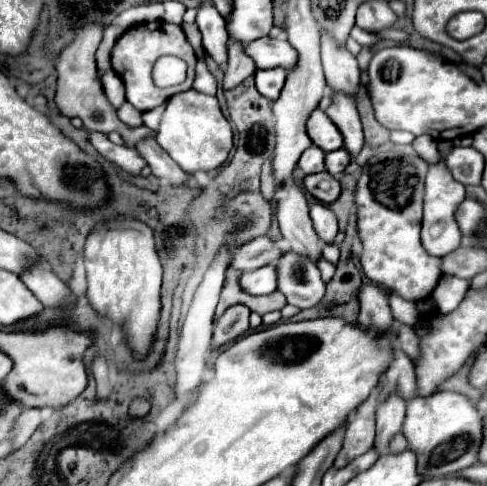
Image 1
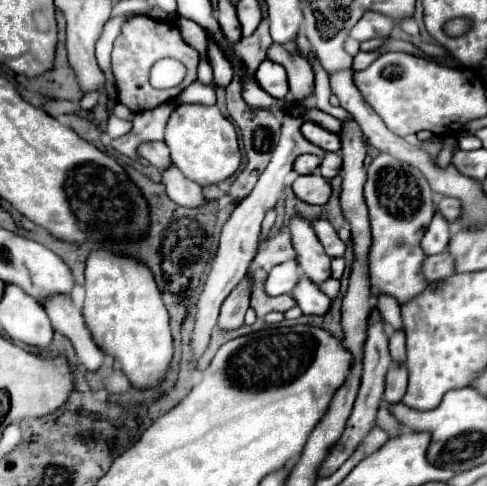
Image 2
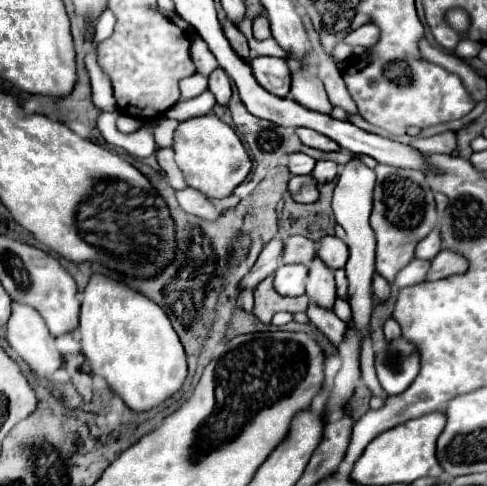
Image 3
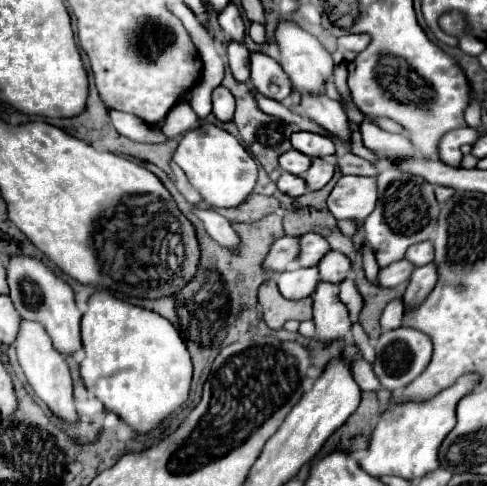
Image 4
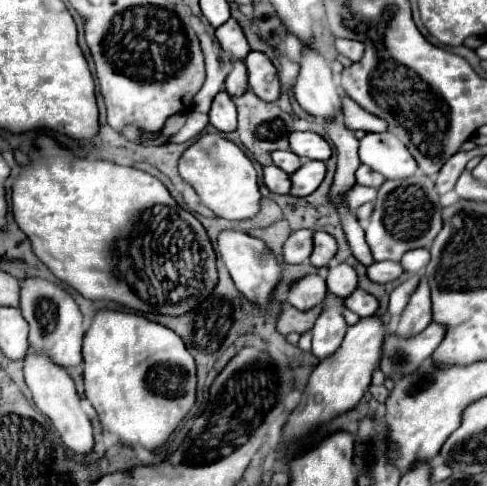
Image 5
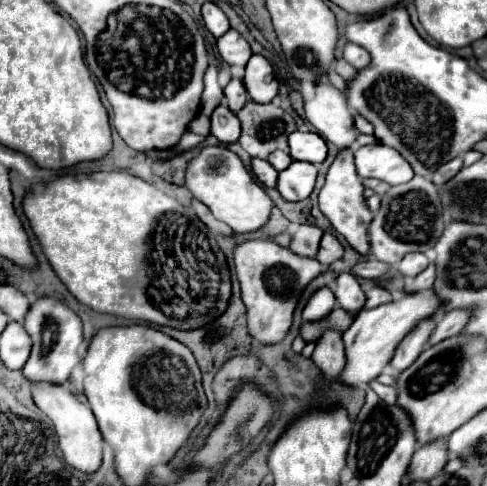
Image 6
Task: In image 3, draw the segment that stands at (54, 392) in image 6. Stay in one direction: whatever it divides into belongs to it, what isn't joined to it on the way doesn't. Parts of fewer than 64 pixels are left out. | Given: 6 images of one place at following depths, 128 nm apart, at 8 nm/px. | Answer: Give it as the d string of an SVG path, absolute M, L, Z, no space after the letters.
M12 304L6 338L16 354L46 380L52 380L54 372L64 364L64 356L58 352L54 336L48 332L42 316L30 306Z

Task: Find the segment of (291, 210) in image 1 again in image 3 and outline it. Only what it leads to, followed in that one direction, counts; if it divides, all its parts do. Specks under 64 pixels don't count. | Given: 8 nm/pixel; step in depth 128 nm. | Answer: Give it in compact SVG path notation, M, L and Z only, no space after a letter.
M320 258L310 264L310 272L306 278L306 294L314 304L320 304L320 308L334 310L334 302L338 298L334 286L334 272L326 268Z

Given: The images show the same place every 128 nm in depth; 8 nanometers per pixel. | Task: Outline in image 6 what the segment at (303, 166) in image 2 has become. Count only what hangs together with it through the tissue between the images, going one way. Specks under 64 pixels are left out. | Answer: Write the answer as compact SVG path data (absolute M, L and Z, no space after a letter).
M276 150L276 152L272 152L272 154L268 156L268 162L270 162L278 172L280 172L280 170L284 170L284 168L288 168L288 166L290 166L292 158L290 158L286 152Z

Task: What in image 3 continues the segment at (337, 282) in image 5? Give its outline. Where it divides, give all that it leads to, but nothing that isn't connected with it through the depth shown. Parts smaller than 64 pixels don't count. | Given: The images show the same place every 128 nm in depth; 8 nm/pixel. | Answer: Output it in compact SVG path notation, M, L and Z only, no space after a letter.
M324 236L318 242L318 256L320 256L320 260L324 260L324 264L328 264L328 268L340 270L340 268L346 266L348 248L346 248L346 244L340 238Z

